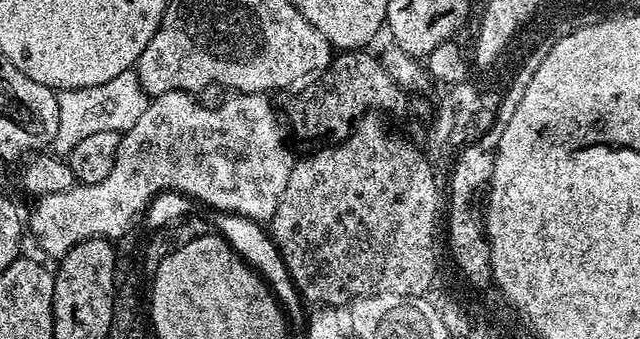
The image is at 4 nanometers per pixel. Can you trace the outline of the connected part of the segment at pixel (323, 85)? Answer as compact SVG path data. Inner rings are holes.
M367 50L340 51L318 79L311 82L316 84L308 83L303 86L308 88L298 89L300 92L291 100L292 133L295 131L303 140L338 142L346 140L353 125L368 114L392 112L399 116L408 111L409 100L403 89L393 82L382 59L369 53Z

